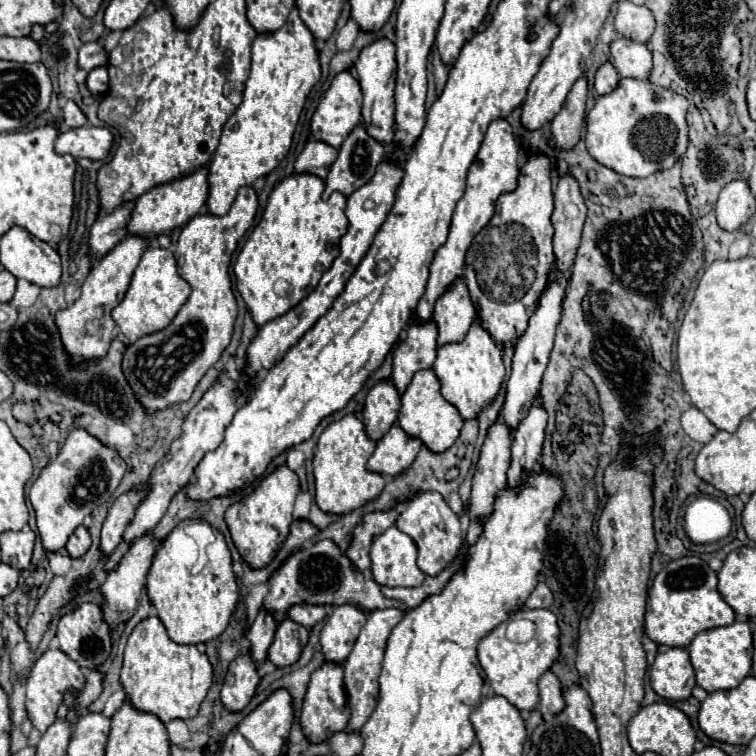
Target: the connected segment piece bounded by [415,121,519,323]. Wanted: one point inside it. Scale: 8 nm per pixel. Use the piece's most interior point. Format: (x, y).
(495, 171)

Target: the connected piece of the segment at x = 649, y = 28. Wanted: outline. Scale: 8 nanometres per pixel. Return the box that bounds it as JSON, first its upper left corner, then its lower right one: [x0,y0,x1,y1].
[615,1,655,43]

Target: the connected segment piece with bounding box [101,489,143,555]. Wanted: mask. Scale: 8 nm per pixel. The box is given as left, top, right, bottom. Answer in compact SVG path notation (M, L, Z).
M143 489L131 491L131 495L121 495L111 507L101 529L101 549L105 555L117 547L127 523L131 521L131 511L135 511L135 503L139 503L139 495L143 495Z

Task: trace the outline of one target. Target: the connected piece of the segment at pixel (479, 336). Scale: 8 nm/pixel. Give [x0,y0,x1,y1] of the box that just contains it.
[433,319,505,421]

